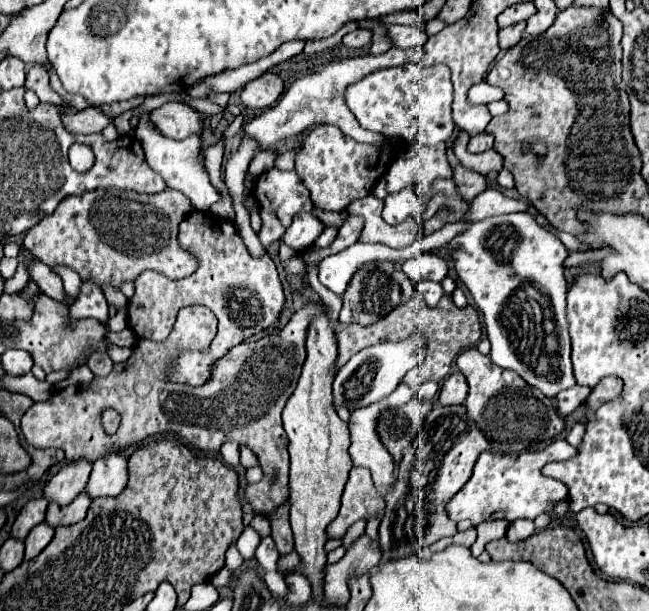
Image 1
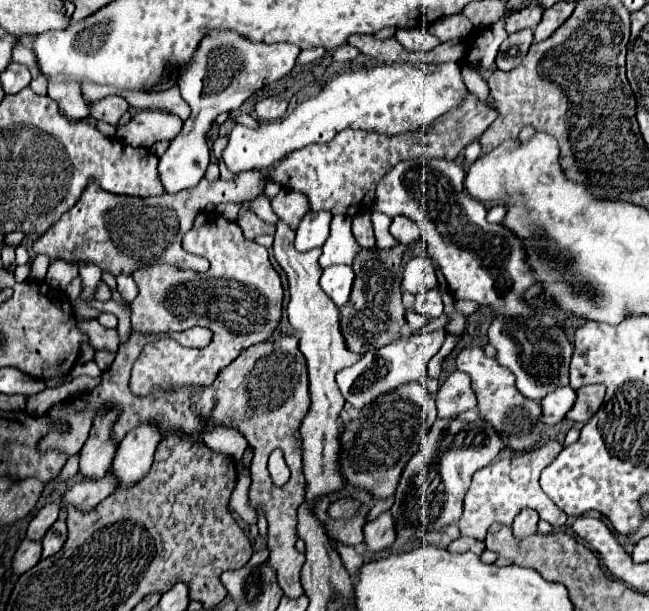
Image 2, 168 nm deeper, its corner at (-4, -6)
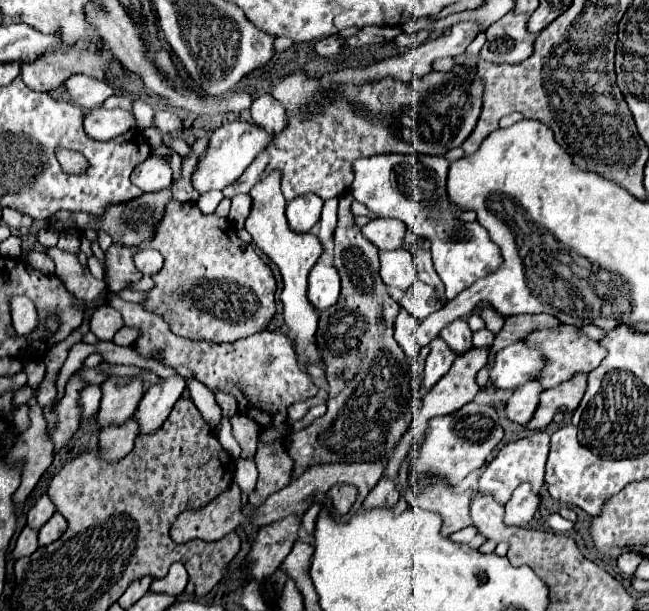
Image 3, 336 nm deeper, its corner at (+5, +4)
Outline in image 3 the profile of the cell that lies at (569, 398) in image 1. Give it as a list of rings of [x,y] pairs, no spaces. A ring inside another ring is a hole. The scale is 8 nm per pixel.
[[[530,381],[530,383],[524,383],[524,385],[516,387],[514,395],[506,401],[508,419],[526,425],[536,413],[542,391],[544,389],[542,389],[542,385],[538,381]]]

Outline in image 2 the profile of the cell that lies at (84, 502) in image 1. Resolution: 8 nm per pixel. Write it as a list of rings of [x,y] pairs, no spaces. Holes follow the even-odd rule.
[[[109,469],[101,479],[83,479],[75,483],[65,495],[65,503],[73,503],[81,511],[91,511],[97,503],[107,499],[117,489],[117,475]]]

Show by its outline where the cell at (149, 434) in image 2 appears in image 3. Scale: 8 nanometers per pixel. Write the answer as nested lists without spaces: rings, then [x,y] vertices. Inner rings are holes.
[[[180,375],[168,377],[158,385],[150,385],[136,411],[134,421],[138,423],[138,435],[150,435],[166,421],[168,413],[172,411],[172,405],[178,401],[178,397],[184,391],[184,379]]]

